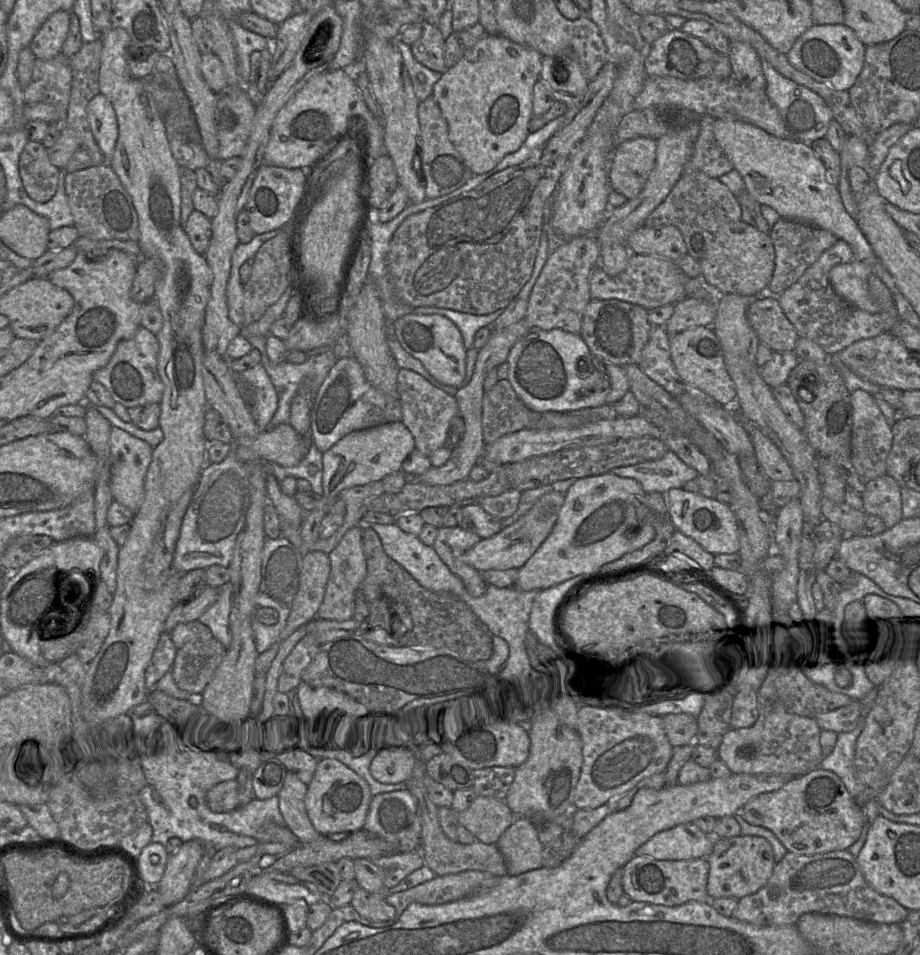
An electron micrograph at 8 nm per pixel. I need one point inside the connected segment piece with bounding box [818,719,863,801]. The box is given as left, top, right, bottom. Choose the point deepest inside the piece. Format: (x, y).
(840, 760)

